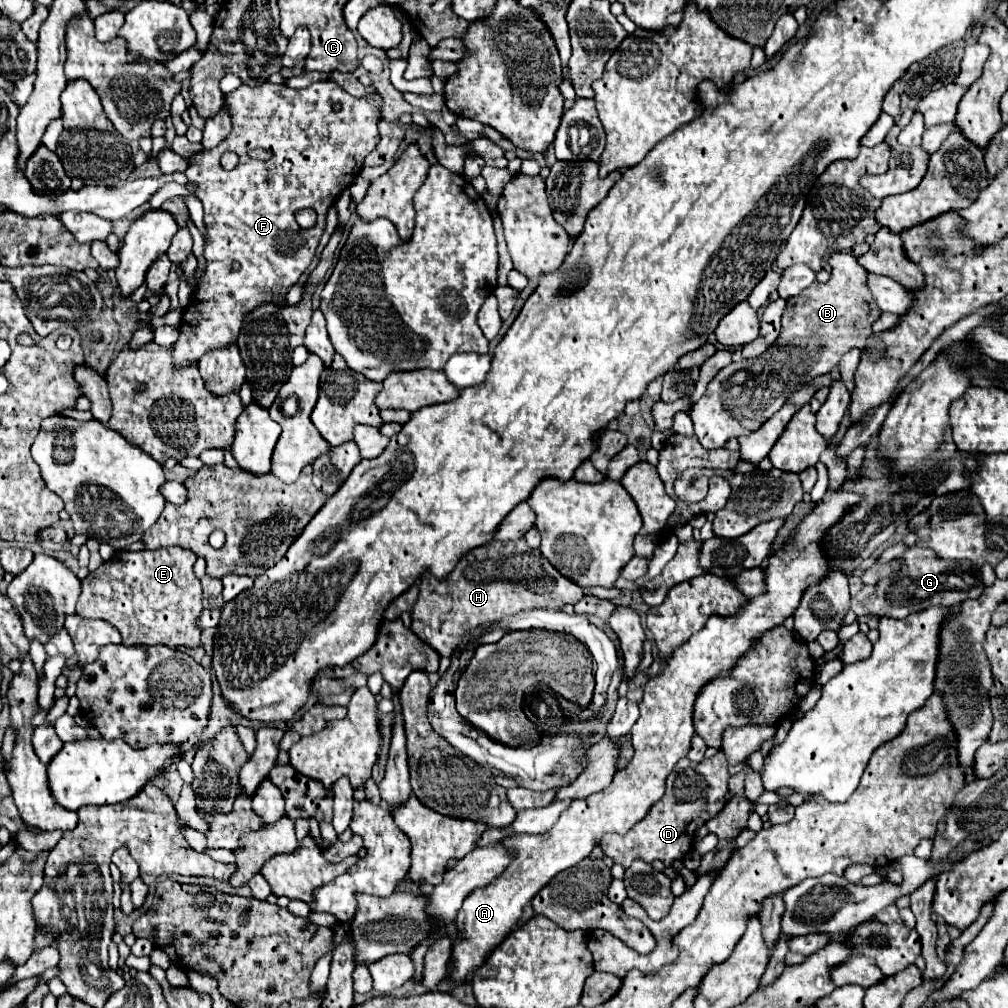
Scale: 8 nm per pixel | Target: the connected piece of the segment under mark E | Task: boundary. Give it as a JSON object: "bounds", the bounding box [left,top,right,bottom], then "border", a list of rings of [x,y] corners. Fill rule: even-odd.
{"bounds":[77,547,203,649],"border":[[[183,547],[121,551],[81,581],[77,615],[103,619],[123,637],[123,645],[165,645],[169,649],[203,645],[199,627],[203,589],[193,573],[197,555]],[[191,629],[191,633],[187,633]]]}

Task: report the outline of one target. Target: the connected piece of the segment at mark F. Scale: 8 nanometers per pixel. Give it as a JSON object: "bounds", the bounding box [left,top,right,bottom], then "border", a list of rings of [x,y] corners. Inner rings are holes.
{"bounds":[173,81,379,369],"border":[[[333,81],[311,83],[305,89],[291,89],[287,85],[273,83],[263,83],[259,87],[241,85],[225,95],[225,109],[233,123],[231,133],[215,149],[195,153],[185,173],[189,181],[195,181],[193,193],[203,203],[203,223],[207,227],[203,257],[207,265],[201,281],[191,295],[191,303],[183,311],[183,325],[179,325],[181,337],[173,343],[173,363],[177,365],[177,369],[199,363],[205,351],[225,349],[233,345],[239,337],[245,313],[251,313],[253,309],[257,309],[257,305],[287,305],[285,295],[299,281],[299,277],[305,273],[315,257],[329,207],[343,193],[343,189],[347,189],[355,181],[363,167],[363,159],[379,143],[379,107],[379,95],[357,99]],[[255,147],[271,149],[273,159],[251,159],[247,153]],[[226,151],[235,151],[239,155],[239,165],[233,171],[225,171],[219,163],[221,154]],[[307,207],[317,213],[317,223],[311,229],[303,231],[295,221],[295,213]],[[233,263],[239,263],[239,269],[233,269]]]}

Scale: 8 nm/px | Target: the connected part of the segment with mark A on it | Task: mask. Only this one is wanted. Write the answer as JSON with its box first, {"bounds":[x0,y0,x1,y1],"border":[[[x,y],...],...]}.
{"bounds":[451,491,861,981],"border":[[[827,491],[823,495],[823,499],[815,505],[815,509],[801,521],[801,525],[797,525],[797,529],[793,531],[793,537],[785,543],[785,547],[777,549],[771,557],[769,563],[765,567],[765,593],[761,597],[753,597],[749,599],[745,605],[741,605],[741,609],[729,617],[721,617],[721,615],[711,615],[709,621],[705,623],[705,627],[697,633],[693,633],[683,645],[679,645],[677,649],[673,649],[671,657],[667,659],[667,665],[661,673],[653,675],[649,679],[649,683],[645,685],[645,695],[643,701],[639,703],[641,715],[637,719],[637,723],[631,729],[631,739],[633,739],[633,747],[635,747],[635,755],[631,759],[631,763],[623,769],[617,771],[611,785],[595,795],[589,795],[587,799],[575,799],[559,817],[559,821],[553,825],[551,831],[543,833],[543,835],[517,835],[517,837],[509,837],[505,841],[501,841],[503,845],[509,845],[509,849],[517,849],[513,855],[511,865],[507,867],[507,871],[497,877],[491,885],[483,887],[483,889],[475,889],[463,903],[459,915],[457,915],[457,927],[463,933],[465,939],[455,939],[453,945],[453,957],[451,957],[451,979],[455,981],[465,981],[465,977],[475,971],[477,967],[481,967],[487,959],[487,955],[509,935],[509,931],[513,931],[513,925],[517,925],[517,919],[521,917],[523,907],[535,897],[535,893],[539,893],[557,873],[577,865],[579,861],[583,861],[585,857],[591,855],[591,851],[599,845],[601,837],[605,833],[619,833],[625,835],[637,821],[641,821],[653,801],[659,801],[665,793],[665,779],[671,773],[671,769],[675,767],[675,763],[679,759],[683,759],[689,749],[691,749],[691,739],[695,735],[695,727],[693,727],[693,705],[697,695],[701,693],[701,689],[711,683],[713,679],[719,677],[727,677],[731,673],[731,669],[737,665],[737,661],[741,659],[741,655],[745,655],[747,651],[753,649],[753,645],[761,639],[761,635],[773,627],[783,625],[783,621],[787,617],[791,617],[805,593],[805,589],[817,585],[821,579],[827,577],[829,573],[829,557],[825,553],[825,533],[827,529],[833,527],[833,523],[837,523],[849,509],[851,505],[859,505],[861,503],[861,495],[849,493],[849,491]]]}

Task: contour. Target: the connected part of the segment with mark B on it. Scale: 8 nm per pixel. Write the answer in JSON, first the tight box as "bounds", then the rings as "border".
{"bounds":[691,253,881,449],"border":[[[833,253],[829,257],[829,265],[833,267],[831,277],[827,283],[813,283],[805,291],[801,291],[797,297],[787,299],[787,307],[783,313],[783,329],[777,341],[759,357],[753,359],[741,359],[733,361],[731,365],[723,367],[717,377],[709,383],[705,395],[693,405],[691,419],[695,425],[695,435],[699,437],[701,445],[705,449],[719,449],[725,447],[725,443],[731,437],[749,435],[755,429],[759,429],[767,419],[771,419],[785,401],[801,389],[801,385],[807,385],[807,381],[815,379],[817,375],[829,373],[841,357],[851,349],[865,349],[867,337],[871,335],[871,325],[881,317],[879,305],[873,301],[873,295],[867,287],[867,271],[857,263],[857,259],[851,253]]]}

